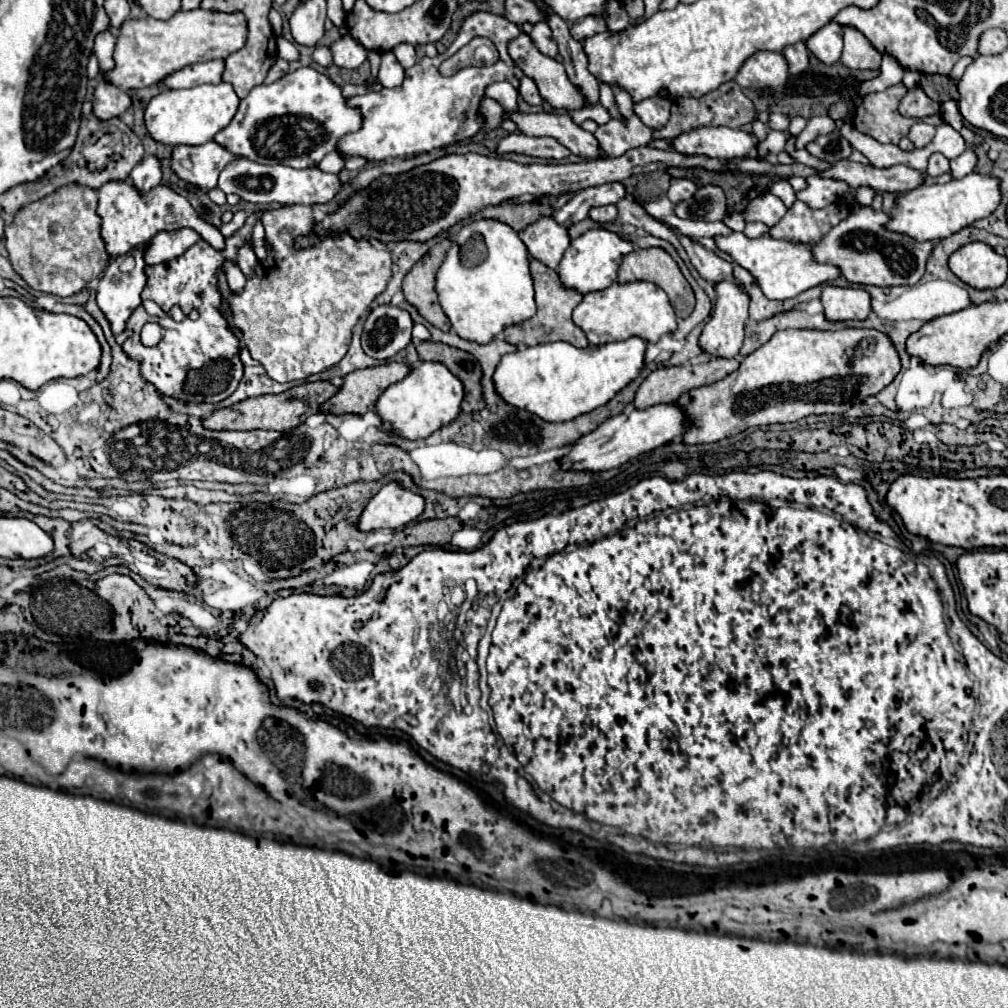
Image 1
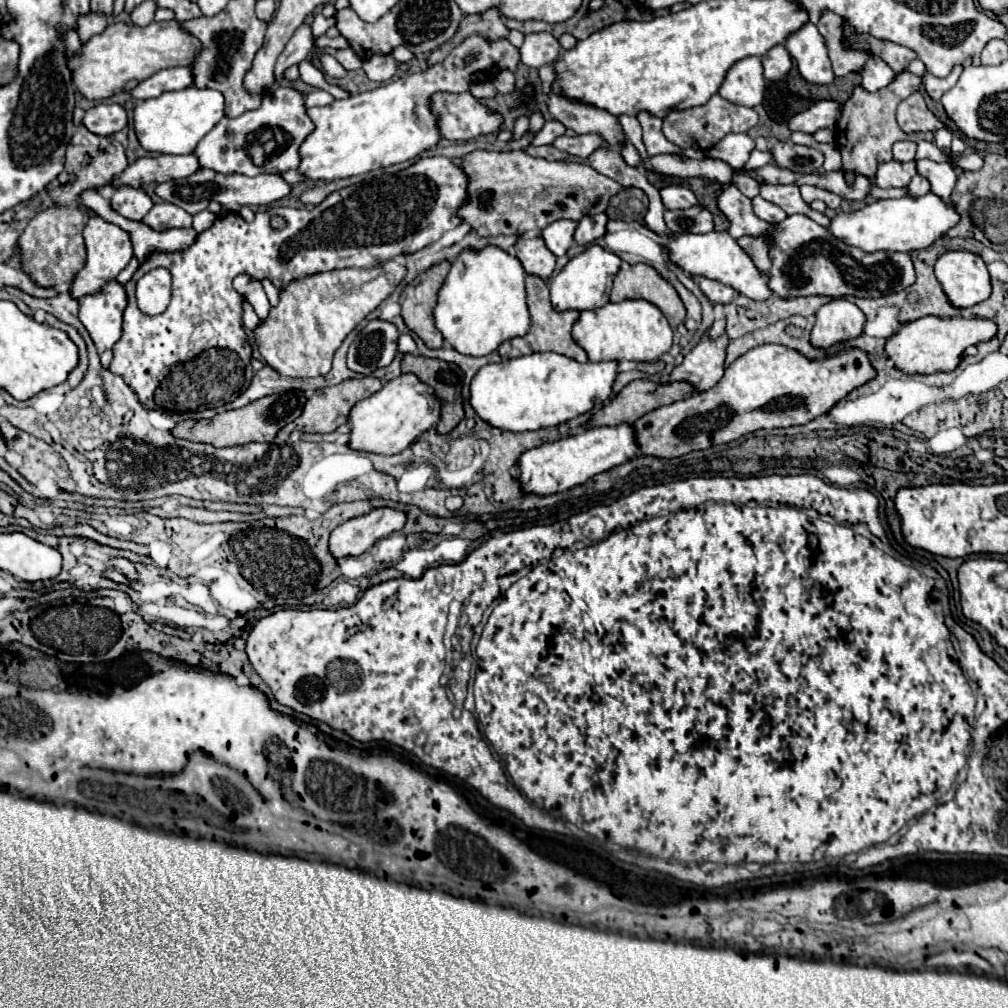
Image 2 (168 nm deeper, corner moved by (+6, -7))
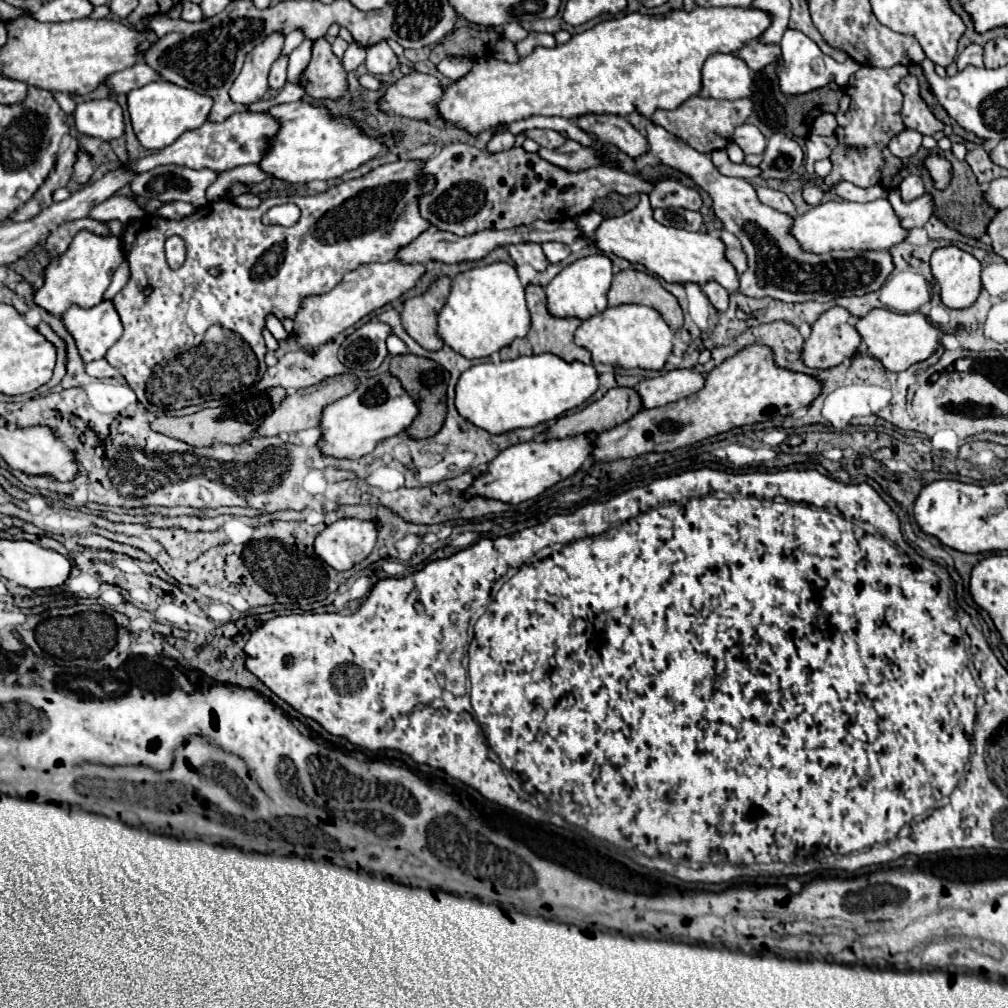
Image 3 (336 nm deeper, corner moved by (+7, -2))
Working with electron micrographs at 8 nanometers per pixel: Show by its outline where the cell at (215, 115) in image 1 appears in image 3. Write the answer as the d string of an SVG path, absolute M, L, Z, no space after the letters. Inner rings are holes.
M156 80L128 92L128 114L132 120L132 128L140 144L148 150L162 150L176 142L176 138L184 130L194 130L196 126L202 126L208 118L210 108L212 98L196 94L194 90L184 90L164 80Z

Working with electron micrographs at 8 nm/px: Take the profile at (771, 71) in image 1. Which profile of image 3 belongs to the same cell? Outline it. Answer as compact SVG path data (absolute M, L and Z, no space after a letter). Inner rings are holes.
M712 54L702 68L702 88L704 98L726 98L738 100L752 94L752 72L740 58L732 54Z

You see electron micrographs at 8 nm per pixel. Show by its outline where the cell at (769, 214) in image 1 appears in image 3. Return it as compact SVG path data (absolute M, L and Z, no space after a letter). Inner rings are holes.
M756 186L756 192L758 192L758 198L764 204L768 204L768 206L772 206L772 208L784 212L784 214L790 214L790 216L796 214L796 208L794 208L792 200L784 192L772 190L772 188L762 188L762 186Z

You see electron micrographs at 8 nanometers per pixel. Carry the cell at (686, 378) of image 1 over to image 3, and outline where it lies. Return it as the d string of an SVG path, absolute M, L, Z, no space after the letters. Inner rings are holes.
M612 388L608 390L600 400L584 406L582 410L576 410L572 414L566 414L562 418L556 420L556 424L552 424L550 428L546 428L546 438L548 440L560 440L560 438L568 438L568 436L578 436L578 434L586 434L586 436L594 436L600 434L604 430L610 430L626 420L630 420L636 412L640 412L640 396L636 394L634 388Z

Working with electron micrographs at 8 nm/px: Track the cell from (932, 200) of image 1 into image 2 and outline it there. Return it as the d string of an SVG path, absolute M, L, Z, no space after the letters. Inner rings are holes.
M935 193L923 197L901 197L901 199L879 199L861 211L837 213L831 219L829 231L849 245L863 249L865 253L875 251L919 251L941 239L951 227L959 223L959 213L953 203L941 199Z

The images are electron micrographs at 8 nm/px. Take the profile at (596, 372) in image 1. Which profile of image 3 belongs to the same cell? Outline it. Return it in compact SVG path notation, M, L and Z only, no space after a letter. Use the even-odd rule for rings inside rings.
M554 354L520 356L508 362L484 362L468 368L456 384L456 410L490 434L530 428L584 404L598 390L598 372L590 364L564 362Z

